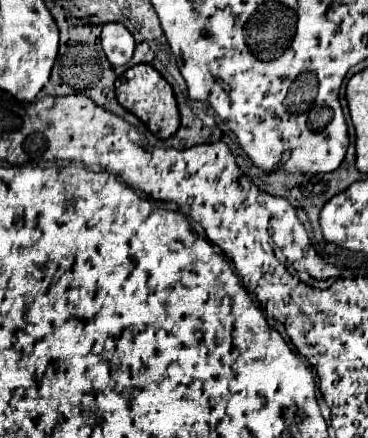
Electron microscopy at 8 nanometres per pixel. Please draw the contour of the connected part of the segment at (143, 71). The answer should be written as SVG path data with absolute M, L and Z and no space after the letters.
M146 63L130 67L122 75L122 79L116 81L116 99L124 109L128 109L132 115L136 115L158 139L172 137L180 125L180 115L178 115L172 87L154 67L150 67Z

